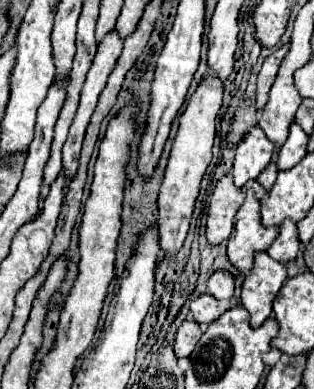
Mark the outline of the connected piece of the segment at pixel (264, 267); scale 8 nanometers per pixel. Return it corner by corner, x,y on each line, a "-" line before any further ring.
265,252
255,254
255,264
241,286
241,304
249,312
253,328
259,328
271,316
271,302
285,280
285,264
269,258

